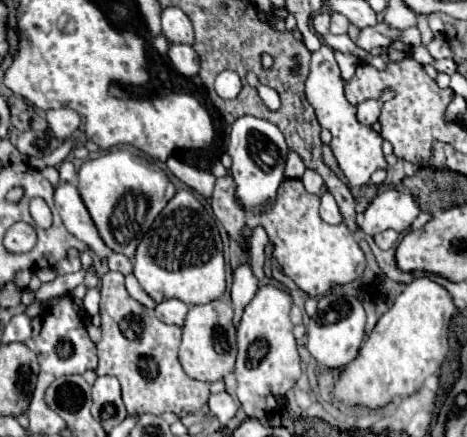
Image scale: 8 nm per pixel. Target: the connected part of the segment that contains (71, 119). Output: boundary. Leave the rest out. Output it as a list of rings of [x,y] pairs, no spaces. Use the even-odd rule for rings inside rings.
[[[59,108],[59,110],[49,110],[49,128],[53,130],[55,138],[71,138],[73,132],[79,128],[81,118],[75,110],[69,108]]]

